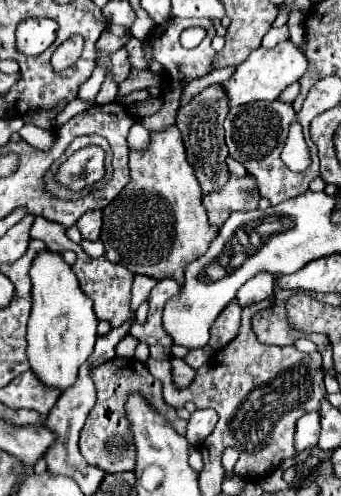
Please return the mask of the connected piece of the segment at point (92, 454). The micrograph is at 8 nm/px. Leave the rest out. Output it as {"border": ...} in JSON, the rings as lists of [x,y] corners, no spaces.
{"border":[[[113,358],[93,370],[93,382],[97,386],[97,402],[87,416],[87,422],[85,422],[85,426],[81,430],[81,438],[79,438],[81,454],[91,466],[101,468],[103,472],[125,472],[125,470],[135,468],[133,434],[129,432],[129,420],[125,416],[125,400],[133,392],[141,394],[145,400],[151,398],[151,408],[161,412],[169,420],[169,424],[175,426],[177,434],[185,436],[187,420],[181,420],[177,416],[175,408],[165,404],[165,400],[161,396],[161,380],[153,378],[143,362],[139,362],[135,358]]]}

